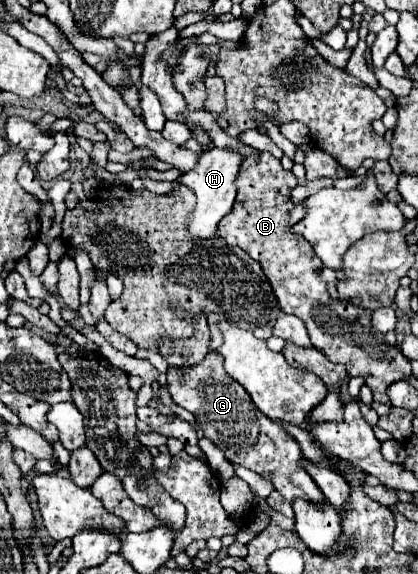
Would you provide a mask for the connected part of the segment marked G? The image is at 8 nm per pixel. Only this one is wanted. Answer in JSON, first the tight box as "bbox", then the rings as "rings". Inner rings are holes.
{"bbox":[167,352,325,504],"rings":[[[209,352],[201,364],[185,368],[169,368],[167,372],[169,394],[175,404],[189,410],[203,426],[205,438],[215,442],[231,464],[239,464],[257,474],[271,474],[275,488],[283,496],[309,500],[313,504],[325,504],[325,498],[313,478],[301,466],[299,444],[289,438],[275,420],[267,418],[253,404],[241,384],[237,384],[223,368],[223,358],[217,352]]]}

